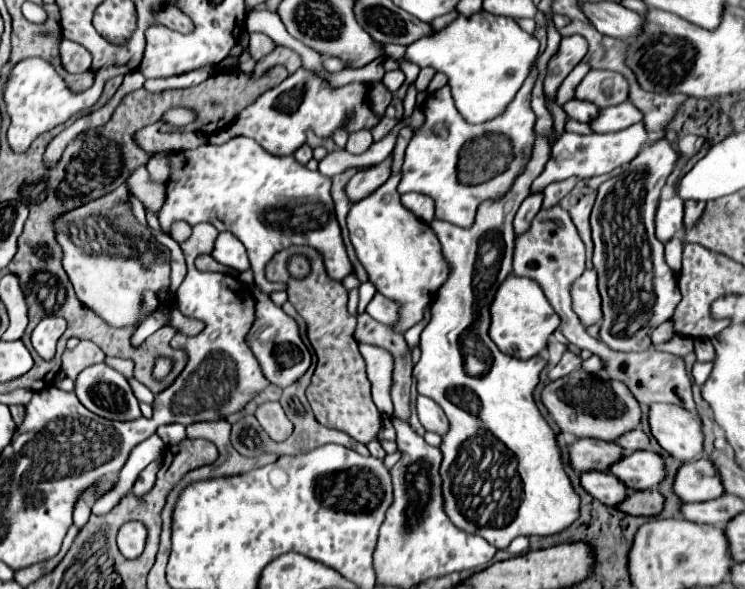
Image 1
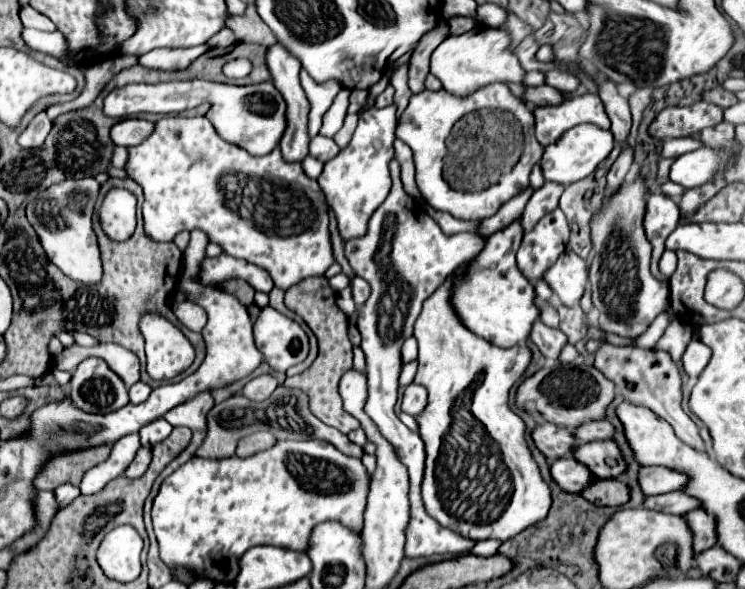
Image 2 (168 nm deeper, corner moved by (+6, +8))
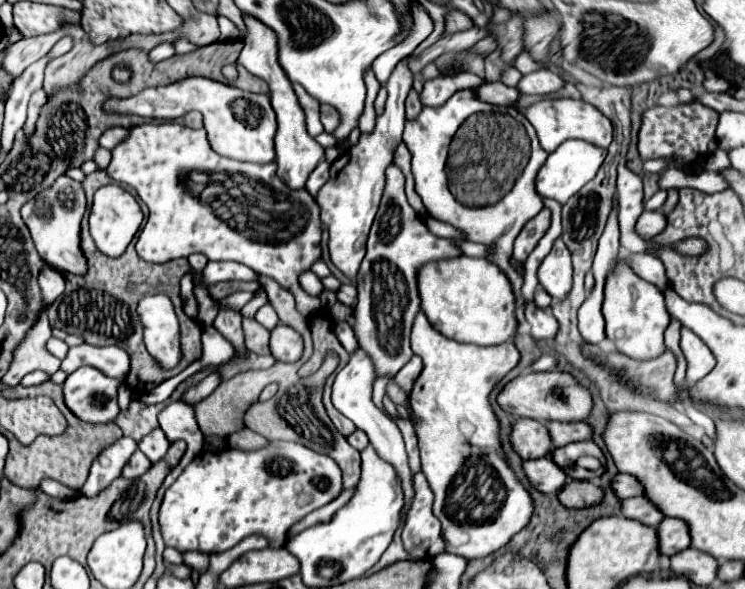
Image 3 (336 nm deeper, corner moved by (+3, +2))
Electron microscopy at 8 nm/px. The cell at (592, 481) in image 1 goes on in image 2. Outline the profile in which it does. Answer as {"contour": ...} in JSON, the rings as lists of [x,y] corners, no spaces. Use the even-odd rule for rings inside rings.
{"contour":[[[564,455],[562,459],[556,459],[550,467],[554,481],[570,493],[580,493],[582,489],[590,487],[594,481],[594,475],[590,475],[588,467],[582,467],[572,455]]]}

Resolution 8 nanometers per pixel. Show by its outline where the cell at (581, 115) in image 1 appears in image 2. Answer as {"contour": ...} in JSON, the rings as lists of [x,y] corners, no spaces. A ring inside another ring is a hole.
{"contour":[[[550,85],[526,87],[526,95],[524,97],[526,97],[528,103],[534,103],[534,105],[558,105],[558,103],[564,103],[568,99],[564,93],[558,93]]]}

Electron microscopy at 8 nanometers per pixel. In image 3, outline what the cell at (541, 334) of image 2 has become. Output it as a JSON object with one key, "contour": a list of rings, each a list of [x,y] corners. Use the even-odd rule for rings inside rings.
{"contour":[[[463,89],[441,107],[423,107],[415,121],[405,123],[403,141],[413,155],[411,171],[415,191],[423,199],[427,213],[465,233],[467,241],[489,245],[487,261],[505,273],[517,297],[517,305],[525,305],[531,337],[553,339],[557,319],[549,311],[539,309],[533,301],[521,297],[523,275],[511,263],[515,237],[523,225],[543,209],[543,201],[535,191],[535,177],[549,153],[539,145],[533,125],[521,111],[483,103],[469,89]]]}

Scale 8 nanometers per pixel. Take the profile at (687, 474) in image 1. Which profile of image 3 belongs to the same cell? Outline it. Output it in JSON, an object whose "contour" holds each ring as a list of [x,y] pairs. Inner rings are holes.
{"contour":[[[617,473],[617,475],[611,479],[611,489],[613,489],[613,493],[615,493],[619,499],[643,495],[641,483],[639,483],[635,477],[631,477],[631,475],[621,475],[621,473]]]}

